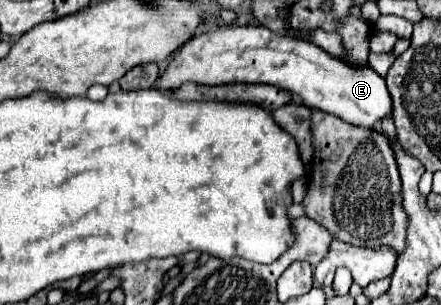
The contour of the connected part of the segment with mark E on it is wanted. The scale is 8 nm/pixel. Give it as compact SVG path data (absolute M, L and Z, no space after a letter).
M255 24L221 26L217 30L193 36L173 56L167 70L155 82L155 88L161 92L171 92L185 82L203 86L273 84L299 94L309 108L335 114L349 124L365 128L375 128L383 116L391 114L391 96L385 80L375 70L357 70L357 66L353 68L341 60L337 62L337 58L329 56L307 40L277 36L265 26Z

